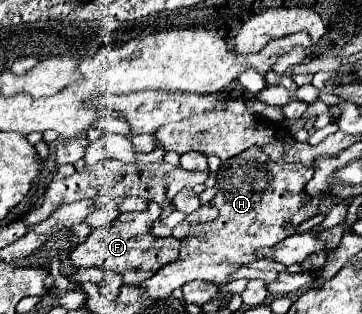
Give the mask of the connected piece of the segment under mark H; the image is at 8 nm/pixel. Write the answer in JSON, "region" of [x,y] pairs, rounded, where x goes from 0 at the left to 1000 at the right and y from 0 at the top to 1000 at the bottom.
{"region":[[[710,465],[655,490],[655,503],[610,516],[610,535],[594,548],[599,618],[577,643],[577,656],[605,669],[605,694],[539,726],[528,752],[500,764],[494,822],[456,841],[423,885],[395,898],[401,943],[472,943],[483,917],[500,917],[528,892],[616,904],[649,860],[727,822],[710,809],[710,790],[760,783],[798,745],[815,745],[831,707],[876,682],[881,637],[843,611],[859,567],[865,535],[843,522],[765,522]]]}

